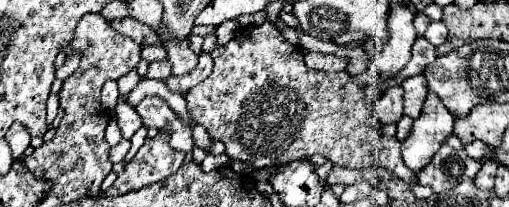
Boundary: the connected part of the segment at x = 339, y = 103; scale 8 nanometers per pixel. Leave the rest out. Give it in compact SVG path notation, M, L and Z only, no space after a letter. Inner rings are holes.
M263 22L259 26L251 26L247 30L241 30L231 42L227 42L225 46L217 46L213 52L211 52L211 58L213 58L213 72L209 74L209 78L205 78L201 84L197 84L195 88L191 88L187 94L185 94L185 100L187 100L187 110L191 114L191 118L201 124L211 138L219 140L225 144L225 152L231 160L241 160L253 168L265 168L265 166L273 166L273 164L285 164L289 160L301 160L301 158L311 158L313 154L321 154L325 156L327 160L331 160L333 164L337 166L343 166L343 168L369 168L369 166L380 167L387 166L387 168L393 168L397 162L399 162L399 152L397 152L397 138L385 138L381 132L379 132L379 120L373 118L375 114L375 108L373 108L373 102L381 96L381 84L377 84L377 80L373 80L373 76L369 76L369 72L363 72L363 74L357 74L357 76L349 76L347 72L321 72L321 70L311 70L305 66L303 62L303 52L295 50L293 44L289 44L281 32L275 28L275 24L271 22Z

